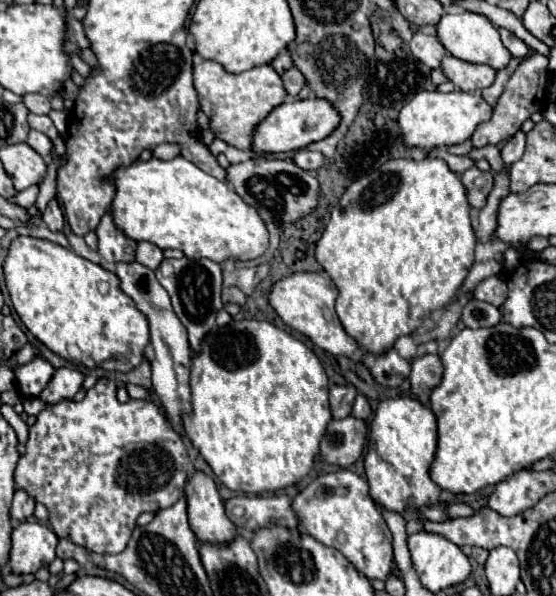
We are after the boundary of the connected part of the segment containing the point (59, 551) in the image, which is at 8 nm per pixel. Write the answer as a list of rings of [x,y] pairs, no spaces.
[[[60,539],[60,543],[58,543],[58,547],[56,547],[56,555],[60,557],[60,559],[76,559],[76,545],[72,543],[72,541],[68,541],[68,539]]]

